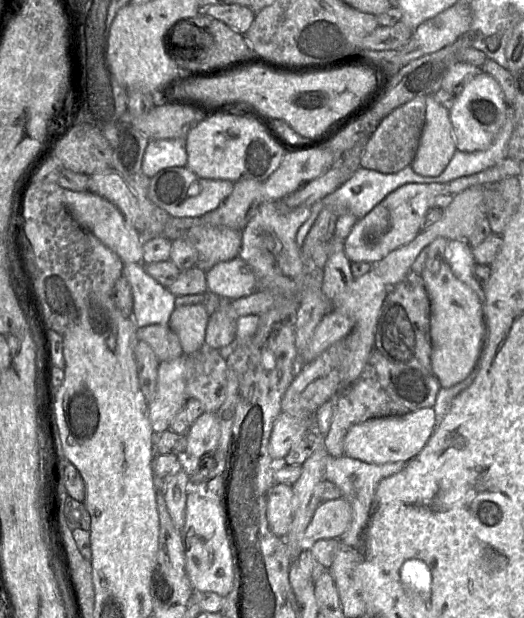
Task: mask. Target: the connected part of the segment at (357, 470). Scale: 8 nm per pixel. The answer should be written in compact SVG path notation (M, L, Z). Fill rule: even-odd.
M329 455L327 457L324 478L339 487L342 492L341 498L347 500L352 508L352 521L345 533L354 529L358 531L359 534L364 529L378 484L382 479L400 472L406 466L407 462L408 461L398 461L373 464L348 457L347 455L342 455L340 457Z

